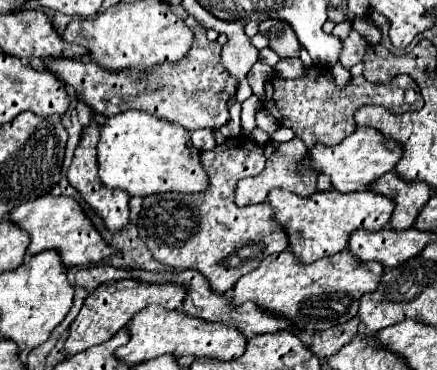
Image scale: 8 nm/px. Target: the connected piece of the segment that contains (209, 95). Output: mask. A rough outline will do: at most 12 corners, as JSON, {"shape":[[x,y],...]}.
{"shape":[[194,19],[180,59],[112,73],[42,59],[92,111],[184,129],[230,121],[236,81]]}

